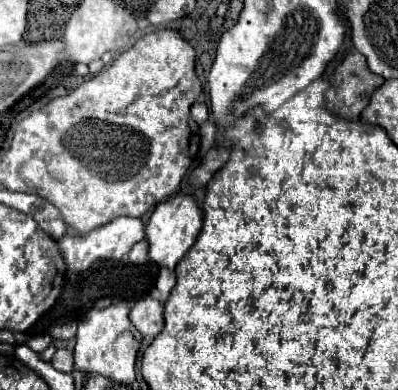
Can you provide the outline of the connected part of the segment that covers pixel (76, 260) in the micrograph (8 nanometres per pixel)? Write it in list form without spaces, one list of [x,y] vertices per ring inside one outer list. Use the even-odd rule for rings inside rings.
[[[117,217],[107,225],[97,227],[95,231],[87,235],[63,235],[57,243],[61,249],[61,255],[65,259],[65,265],[69,271],[85,271],[93,261],[97,259],[111,259],[119,261],[123,255],[129,253],[129,249],[145,237],[143,223],[141,219],[131,219],[131,217]]]

